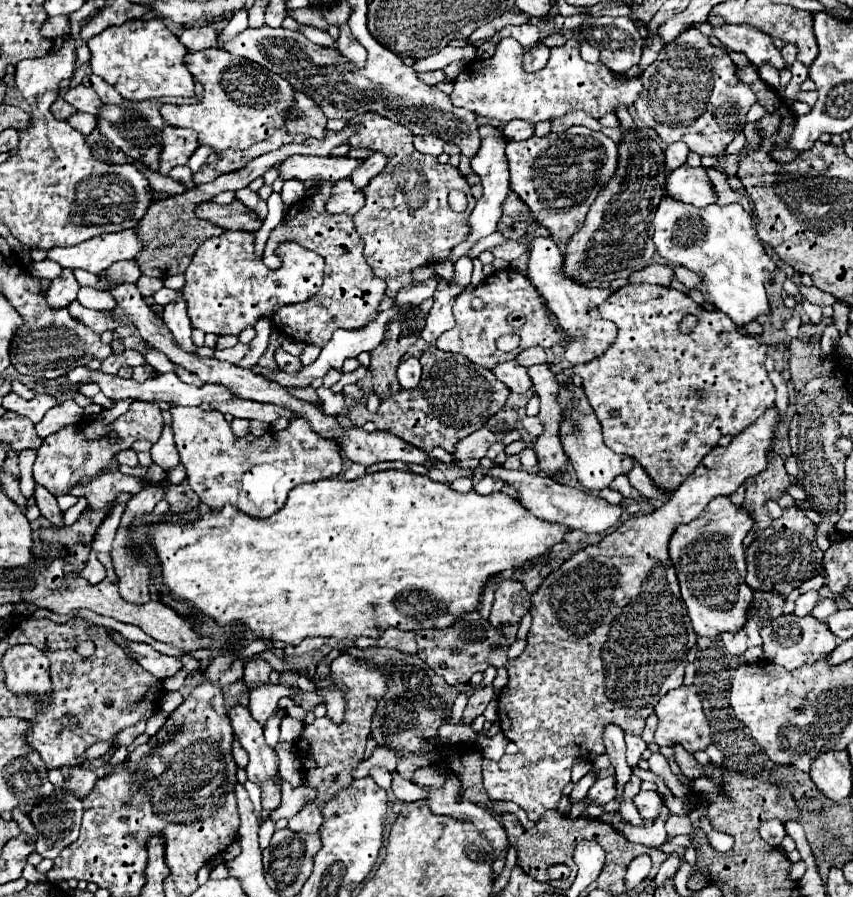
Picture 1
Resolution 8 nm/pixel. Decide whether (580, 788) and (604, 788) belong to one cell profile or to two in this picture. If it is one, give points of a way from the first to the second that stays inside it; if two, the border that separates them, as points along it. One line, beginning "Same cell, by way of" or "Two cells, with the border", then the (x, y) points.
Two cells, with the border (587, 797), (588, 790), (590, 790), (590, 788), (596, 783), (596, 780), (599, 778)

